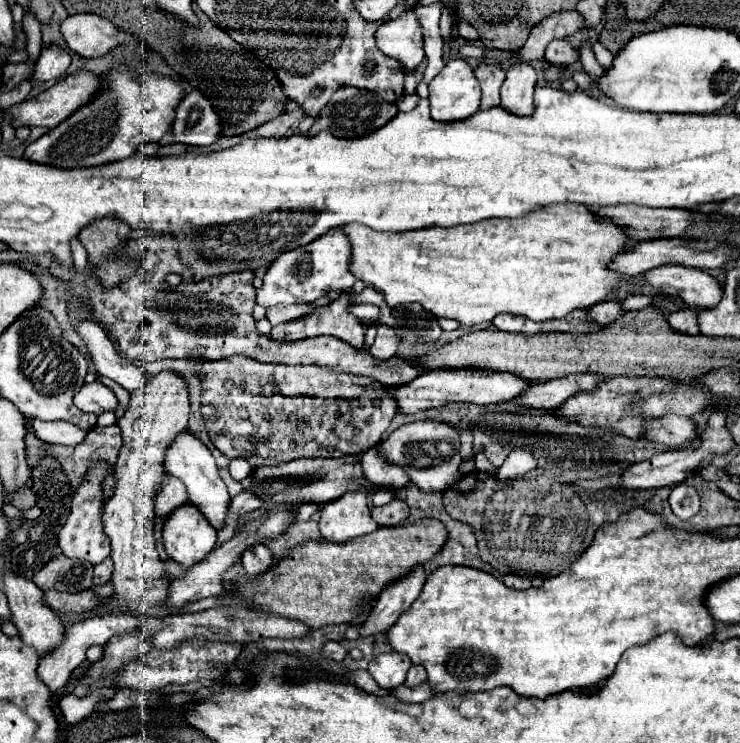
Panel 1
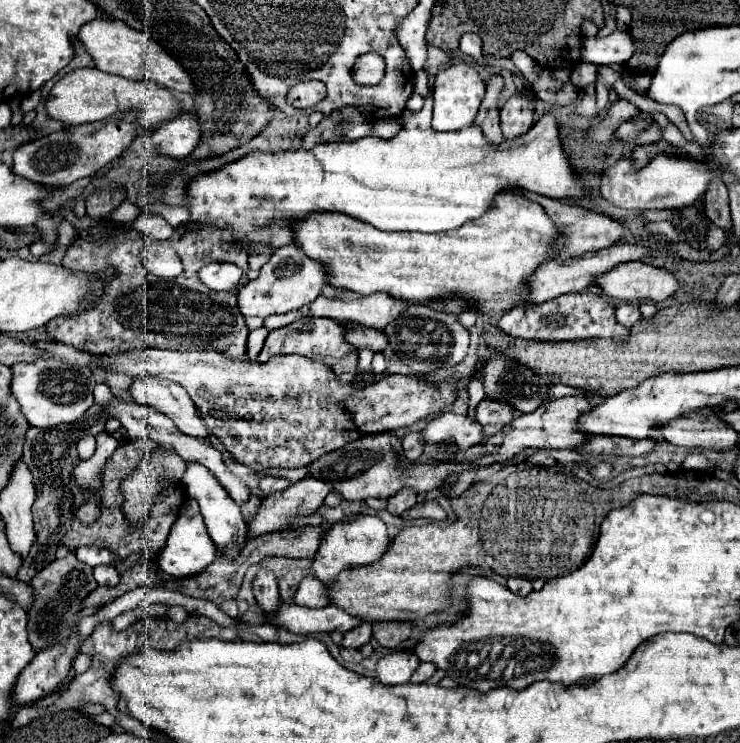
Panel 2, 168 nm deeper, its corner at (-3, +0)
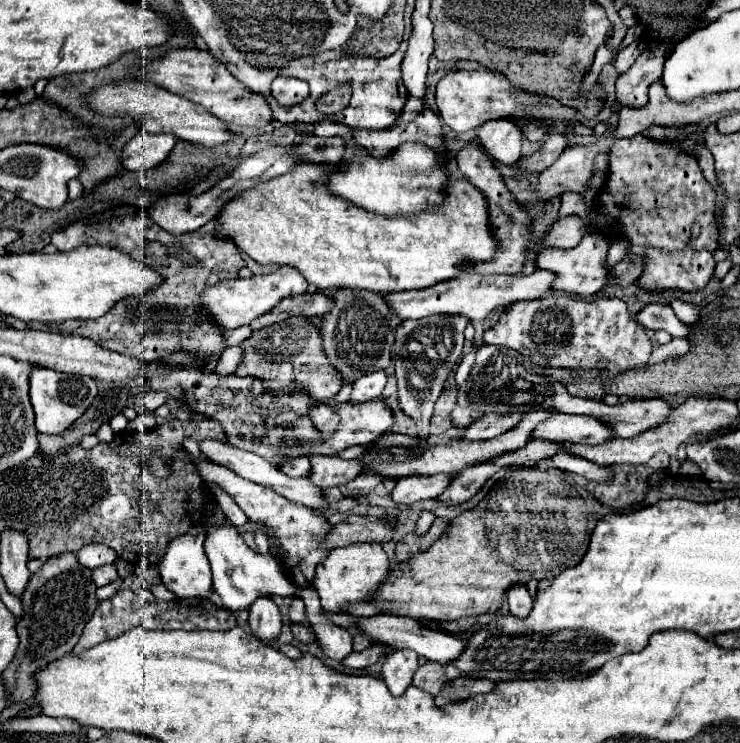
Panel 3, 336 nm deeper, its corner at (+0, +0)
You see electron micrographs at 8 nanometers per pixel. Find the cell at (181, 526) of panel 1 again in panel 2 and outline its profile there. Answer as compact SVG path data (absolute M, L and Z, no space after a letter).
M191 499L181 507L181 515L177 517L177 521L169 533L167 545L159 555L159 569L175 579L185 579L185 577L193 577L193 575L203 573L207 569L207 565L213 563L215 559L217 559L215 543L211 541L211 537L205 529L205 523L199 513L199 505Z

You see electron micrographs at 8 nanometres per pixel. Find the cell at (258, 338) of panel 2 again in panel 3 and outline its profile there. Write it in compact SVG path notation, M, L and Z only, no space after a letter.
M232 345L232 347L228 347L228 349L222 353L216 371L224 371L224 375L226 375L228 371L236 371L236 367L238 367L240 363L242 363L242 347L240 347L240 345Z

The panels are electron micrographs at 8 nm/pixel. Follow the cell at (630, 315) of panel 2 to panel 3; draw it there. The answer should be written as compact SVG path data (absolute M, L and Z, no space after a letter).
M650 303L636 313L636 321L646 329L664 329L672 337L686 337L688 327L674 315L670 305Z

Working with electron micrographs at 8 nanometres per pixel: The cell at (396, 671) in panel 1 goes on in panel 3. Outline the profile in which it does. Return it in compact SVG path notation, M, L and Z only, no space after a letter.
M392 651L382 665L382 679L392 695L402 695L412 683L412 675L418 669L418 655L414 651Z

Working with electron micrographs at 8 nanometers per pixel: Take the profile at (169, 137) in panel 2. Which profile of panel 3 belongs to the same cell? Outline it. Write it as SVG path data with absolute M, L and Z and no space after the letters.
M140 131L122 153L122 165L130 171L146 171L162 163L174 145L178 143L178 137L172 133L148 133Z

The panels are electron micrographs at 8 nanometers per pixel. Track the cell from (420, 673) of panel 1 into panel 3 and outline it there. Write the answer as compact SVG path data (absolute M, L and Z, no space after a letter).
M426 661L424 665L418 667L412 685L420 687L420 689L432 693L432 695L438 695L438 691L442 689L442 685L446 681L448 681L448 677L444 675L442 665L440 663L434 663L434 661Z

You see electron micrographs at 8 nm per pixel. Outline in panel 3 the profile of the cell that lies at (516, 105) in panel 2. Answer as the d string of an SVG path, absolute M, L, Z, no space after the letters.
M494 119L494 125L480 125L476 139L498 163L512 165L520 159L522 131L516 119Z

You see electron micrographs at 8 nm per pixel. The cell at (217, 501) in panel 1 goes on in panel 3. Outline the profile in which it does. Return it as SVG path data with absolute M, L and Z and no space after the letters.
M210 501L204 513L202 525L208 529L206 533L206 555L212 565L212 579L214 579L214 591L222 597L224 607L230 611L240 611L248 609L256 597L262 595L292 595L298 589L288 581L288 577L282 573L280 563L272 555L258 555L252 551L246 543L244 537L238 533L236 525L230 523L218 501Z

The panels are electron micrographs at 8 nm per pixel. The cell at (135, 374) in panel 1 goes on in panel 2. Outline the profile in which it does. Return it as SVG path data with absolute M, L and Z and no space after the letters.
M137 379L131 385L131 395L137 403L171 417L185 435L203 439L205 443L217 447L215 441L209 441L211 431L207 431L203 419L197 417L195 405L183 387L165 379Z

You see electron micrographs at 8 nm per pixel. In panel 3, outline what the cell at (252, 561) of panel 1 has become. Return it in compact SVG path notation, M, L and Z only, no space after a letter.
M260 597L252 603L250 607L250 627L254 635L268 643L280 635L280 625L282 625L282 615L278 605L272 601L272 597Z

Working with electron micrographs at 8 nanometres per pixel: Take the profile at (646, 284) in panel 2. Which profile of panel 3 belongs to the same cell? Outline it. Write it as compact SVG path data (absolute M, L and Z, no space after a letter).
M586 233L580 245L576 245L570 251L544 251L536 259L536 267L544 267L560 275L560 279L556 279L556 289L590 297L598 293L610 279L610 271L606 267L606 253L608 253L608 241L600 233Z

